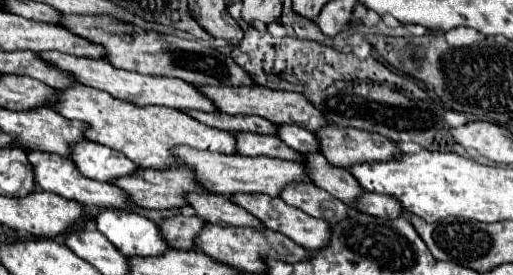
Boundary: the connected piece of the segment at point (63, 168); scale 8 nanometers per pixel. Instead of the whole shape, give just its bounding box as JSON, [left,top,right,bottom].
[27,152,131,208]

